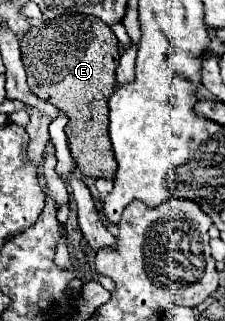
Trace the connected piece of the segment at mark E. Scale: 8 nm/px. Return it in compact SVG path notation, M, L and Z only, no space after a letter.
M58 16L30 28L20 40L20 52L30 90L70 118L66 134L78 170L92 178L114 178L118 164L108 136L108 98L116 90L120 50L110 26L96 16Z

